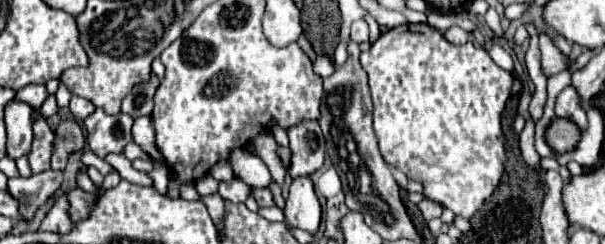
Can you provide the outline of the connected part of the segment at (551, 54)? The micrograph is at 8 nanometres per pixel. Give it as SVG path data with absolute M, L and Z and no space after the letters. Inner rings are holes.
M545 32L539 34L539 50L541 50L541 68L547 78L555 76L567 68L569 58L559 48L553 46L553 42L545 36Z

